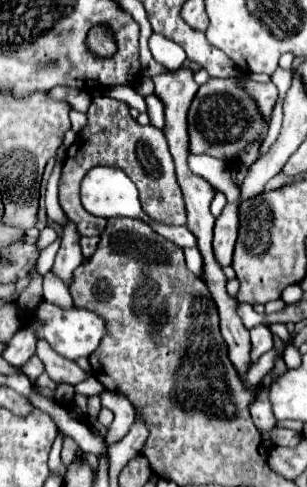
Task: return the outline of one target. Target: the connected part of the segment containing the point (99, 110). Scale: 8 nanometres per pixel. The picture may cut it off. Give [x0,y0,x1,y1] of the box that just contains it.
[60,97,186,235]

